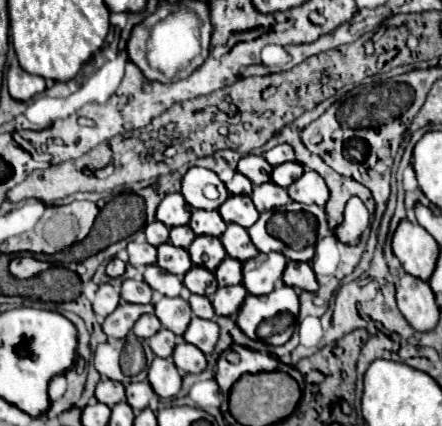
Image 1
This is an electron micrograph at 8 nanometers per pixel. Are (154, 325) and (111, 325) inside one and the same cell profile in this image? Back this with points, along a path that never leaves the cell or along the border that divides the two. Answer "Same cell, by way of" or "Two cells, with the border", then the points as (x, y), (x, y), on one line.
Two cells, with the border (131, 335), (132, 328), (135, 326), (137, 319), (139, 319), (141, 315), (154, 313)

